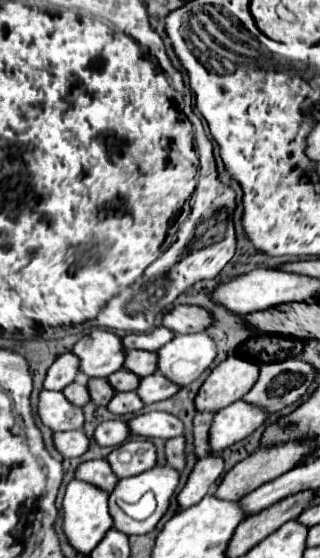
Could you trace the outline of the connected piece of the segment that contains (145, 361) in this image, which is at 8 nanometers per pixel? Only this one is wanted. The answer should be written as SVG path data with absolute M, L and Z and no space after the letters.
M128 351L126 353L126 363L124 363L124 369L136 373L138 377L146 377L146 375L152 375L154 371L158 371L158 355L152 353L152 351Z

